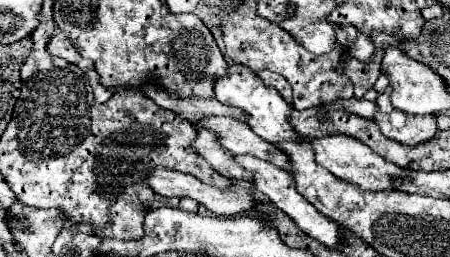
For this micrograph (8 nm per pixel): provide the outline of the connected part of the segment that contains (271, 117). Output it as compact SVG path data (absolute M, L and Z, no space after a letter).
M232 65L232 67L228 67L228 75L216 79L214 91L216 91L216 99L218 101L246 111L250 115L248 125L252 127L252 131L256 131L268 143L280 145L280 143L286 143L286 141L298 141L298 143L312 145L310 137L302 137L302 135L298 135L294 131L294 127L290 123L292 105L274 87L268 87L262 81L258 81L258 77L250 69L244 69L244 65Z

